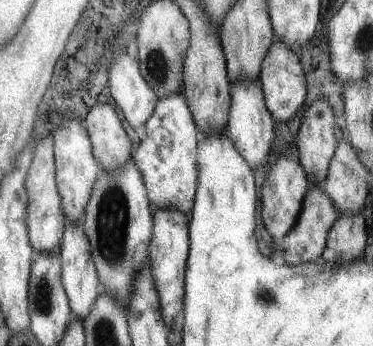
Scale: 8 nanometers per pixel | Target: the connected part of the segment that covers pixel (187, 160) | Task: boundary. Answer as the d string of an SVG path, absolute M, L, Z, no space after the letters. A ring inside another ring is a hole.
M184 92L159 99L141 133L141 143L132 157L144 177L152 215L156 215L158 209L178 209L189 215L198 185L198 142L204 133L194 123Z

